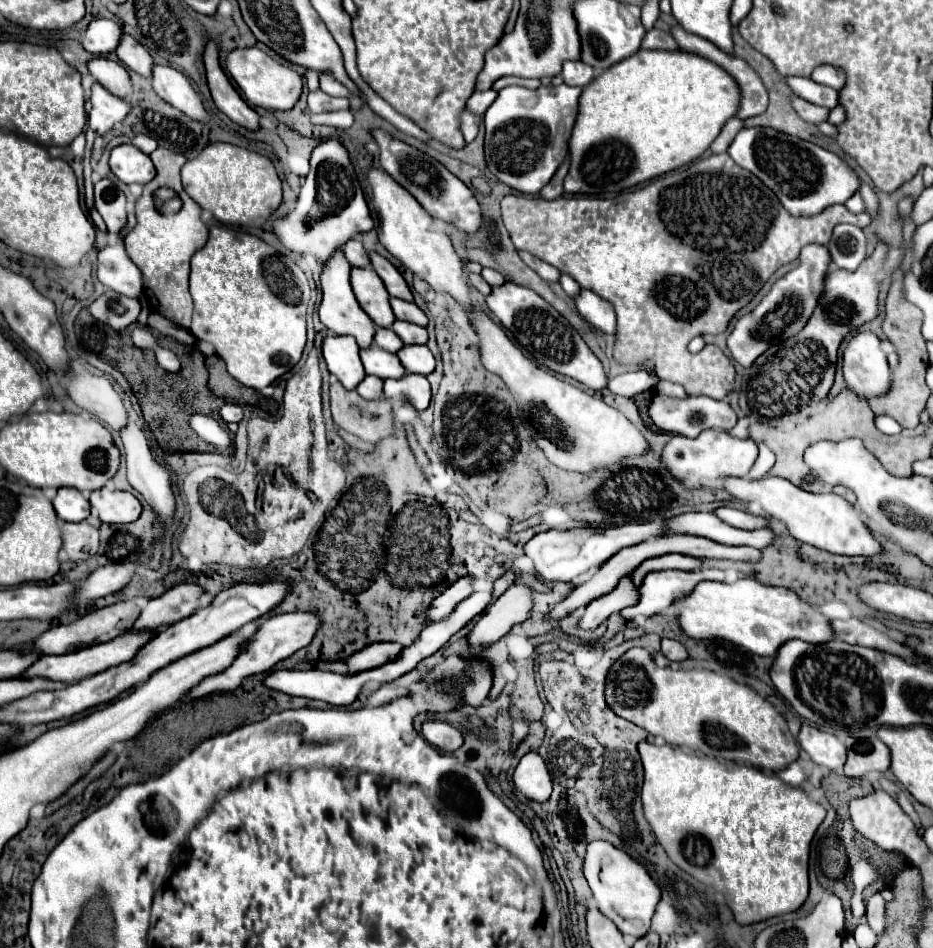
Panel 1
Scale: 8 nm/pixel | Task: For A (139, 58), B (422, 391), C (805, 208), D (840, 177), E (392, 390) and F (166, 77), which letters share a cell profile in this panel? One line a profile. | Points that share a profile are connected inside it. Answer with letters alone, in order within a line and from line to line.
A
B E
C D
F

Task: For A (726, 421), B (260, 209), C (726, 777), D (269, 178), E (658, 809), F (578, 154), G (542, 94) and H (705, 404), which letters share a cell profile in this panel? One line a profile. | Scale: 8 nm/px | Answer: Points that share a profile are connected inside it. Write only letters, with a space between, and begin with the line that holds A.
A H
B D
C E
F
G

